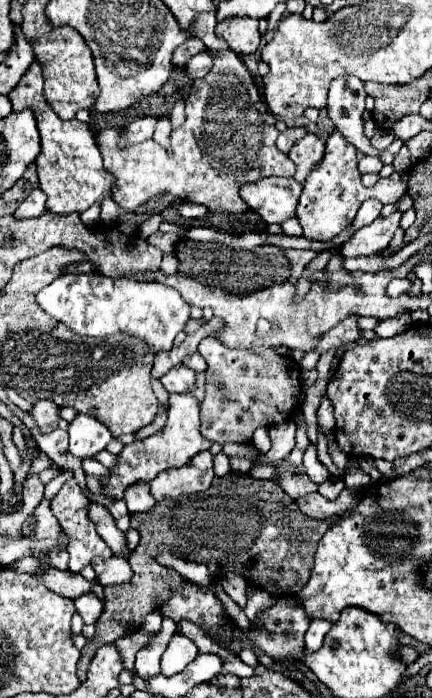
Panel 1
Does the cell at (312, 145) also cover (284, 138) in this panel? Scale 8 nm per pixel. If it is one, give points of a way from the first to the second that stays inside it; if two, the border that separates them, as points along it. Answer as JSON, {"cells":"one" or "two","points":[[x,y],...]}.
{"cells":"two","points":[[288,154],[288,152],[291,150],[291,147],[293,146],[293,143],[296,143],[299,139],[302,139],[308,133]]}

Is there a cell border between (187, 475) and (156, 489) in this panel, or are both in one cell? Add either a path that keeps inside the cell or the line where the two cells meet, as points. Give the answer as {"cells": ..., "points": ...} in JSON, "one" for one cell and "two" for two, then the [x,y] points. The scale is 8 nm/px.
{"cells":"one","points":[[171,485]]}

